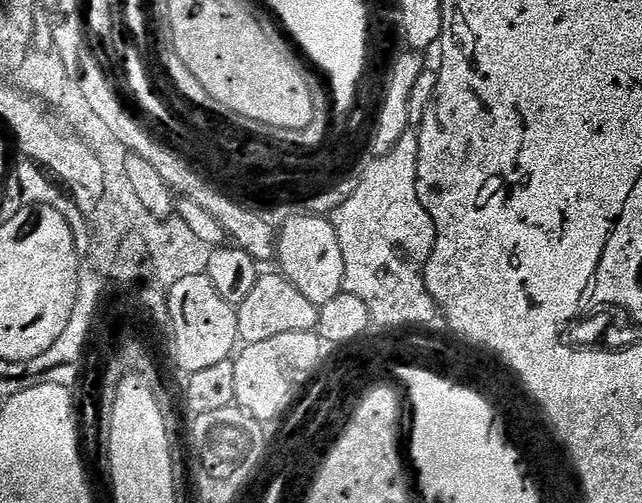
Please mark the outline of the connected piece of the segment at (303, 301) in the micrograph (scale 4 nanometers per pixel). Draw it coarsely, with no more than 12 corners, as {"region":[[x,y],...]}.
{"region":[[282,274],[236,308],[245,345],[316,332],[320,309]]}

